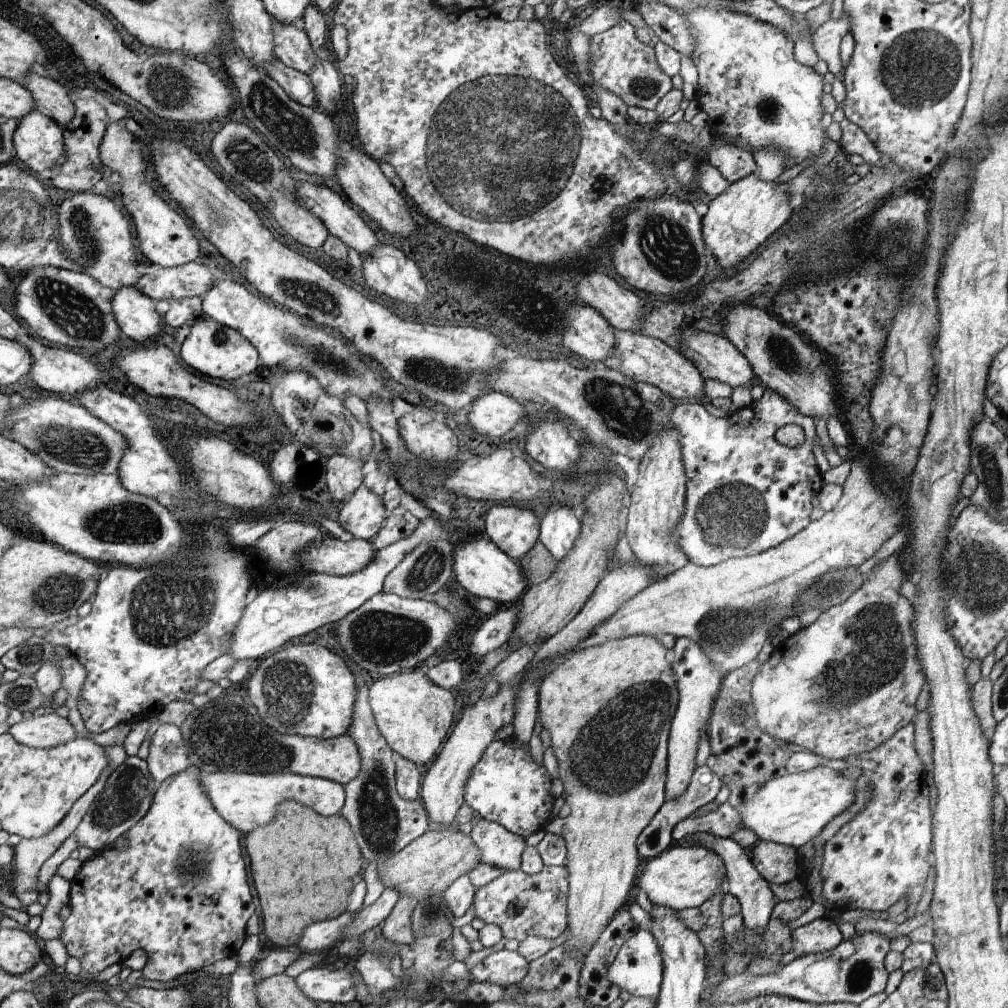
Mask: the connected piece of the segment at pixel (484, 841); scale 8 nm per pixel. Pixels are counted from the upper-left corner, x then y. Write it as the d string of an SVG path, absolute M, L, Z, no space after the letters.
M480 820L470 838L480 852L480 862L502 871L518 871L524 857L525 838L515 836L493 821Z

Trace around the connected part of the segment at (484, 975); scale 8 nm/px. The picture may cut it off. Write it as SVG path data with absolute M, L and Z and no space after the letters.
M510 950L494 952L470 968L474 983L489 982L500 986L519 984L529 974L529 962L520 953Z

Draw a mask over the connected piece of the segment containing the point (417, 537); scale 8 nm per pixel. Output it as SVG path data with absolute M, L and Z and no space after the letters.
M428 516L424 518L424 520L421 520L420 525L414 530L411 536L408 536L408 539L400 540L378 551L377 558L372 560L372 563L369 563L368 567L365 567L362 571L350 575L328 575L325 573L306 572L300 582L286 586L286 588L276 588L275 590L264 588L262 594L259 594L257 598L254 598L254 600L245 607L244 614L236 626L236 631L233 632L232 646L230 646L229 651L226 652L227 656L230 656L234 661L250 659L256 659L257 661L268 654L280 650L299 636L304 636L325 624L337 623L341 618L355 612L362 604L365 604L377 593L382 592L385 577L414 547L423 541L431 541L439 537L445 538L445 533L446 528L444 528L444 524L442 524L438 518Z

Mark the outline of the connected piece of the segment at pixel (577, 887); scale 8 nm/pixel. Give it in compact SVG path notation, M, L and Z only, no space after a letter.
M633 635L619 640L610 640L602 645L584 647L574 651L568 659L564 659L557 667L553 668L545 678L539 689L538 715L542 727L548 730L552 740L552 749L558 759L558 779L564 785L563 796L572 811L566 818L556 817L544 827L550 834L561 836L567 847L568 864L564 867L567 871L567 948L572 953L580 953L586 956L588 950L596 943L614 916L622 909L628 900L630 888L634 885L636 868L638 868L638 852L636 852L636 838L642 830L652 822L658 810L666 804L665 781L668 779L668 743L669 732L672 730L672 721L677 713L677 705L680 703L680 690L677 688L676 672L672 664L672 650L664 648L654 636Z

